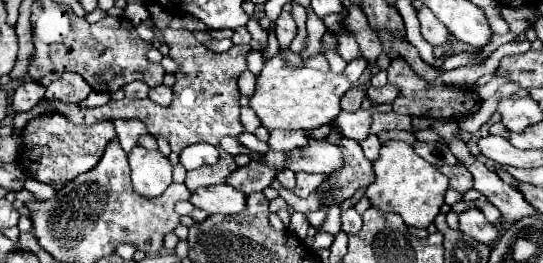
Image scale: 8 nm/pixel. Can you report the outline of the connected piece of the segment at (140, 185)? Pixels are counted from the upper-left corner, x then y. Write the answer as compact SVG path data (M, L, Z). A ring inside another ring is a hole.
M136 146L130 154L132 186L144 198L160 196L172 184L172 164L160 152L150 152L142 146Z

